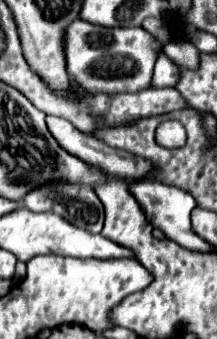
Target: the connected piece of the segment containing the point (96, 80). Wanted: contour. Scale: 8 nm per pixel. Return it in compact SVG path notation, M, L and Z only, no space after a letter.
M74 20L64 30L66 72L86 94L140 92L150 86L154 72L154 36L144 28L102 28Z

